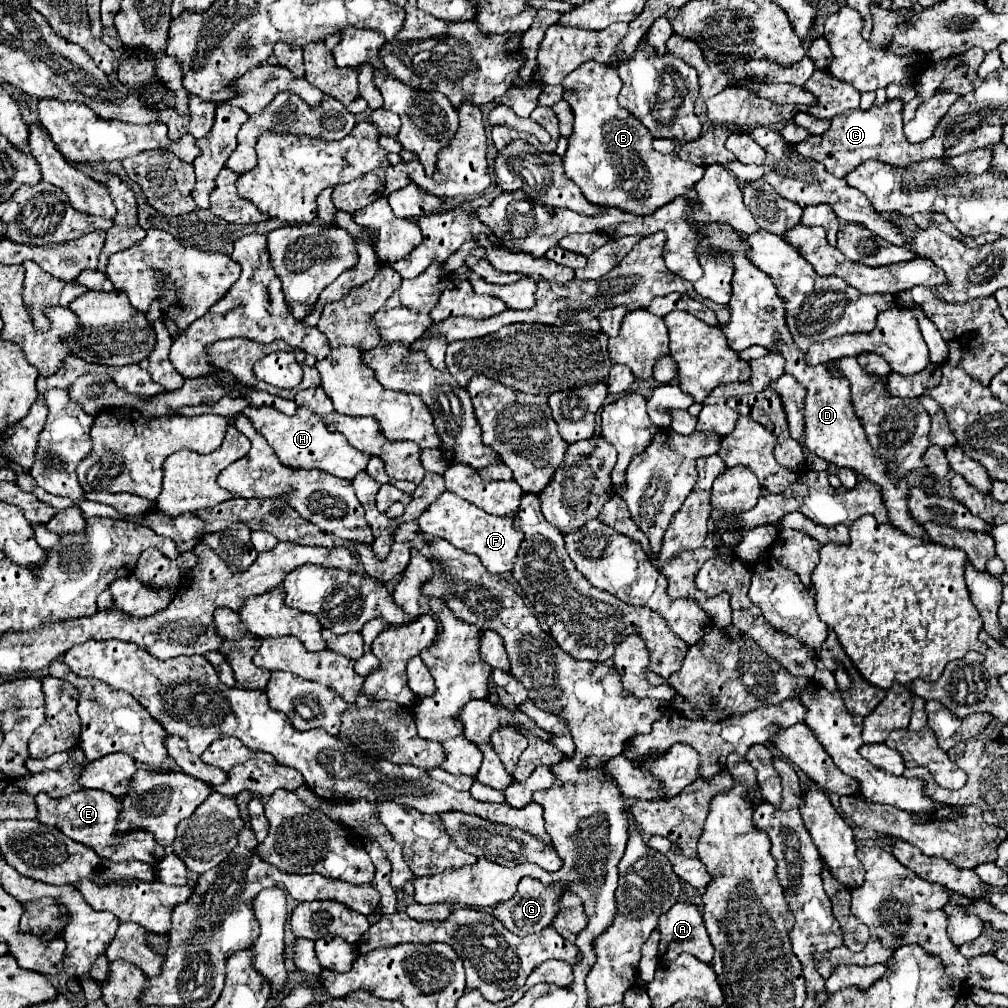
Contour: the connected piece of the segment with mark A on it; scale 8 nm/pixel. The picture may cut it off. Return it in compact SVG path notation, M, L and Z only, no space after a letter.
M677 902L669 912L657 920L661 932L659 954L665 960L675 960L679 954L689 952L705 964L713 960L713 946L707 936L705 922L695 904Z

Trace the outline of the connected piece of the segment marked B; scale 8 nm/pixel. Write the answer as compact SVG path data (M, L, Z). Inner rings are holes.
M589 61L568 74L562 87L563 100L571 104L575 114L563 168L589 202L649 216L677 196L697 200L695 184L703 178L705 168L681 160L677 152L659 154L653 150L653 134L617 102L621 78L616 69Z

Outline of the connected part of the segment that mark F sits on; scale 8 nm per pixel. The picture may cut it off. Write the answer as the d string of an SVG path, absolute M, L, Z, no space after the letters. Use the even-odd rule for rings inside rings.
M443 492L421 516L419 526L425 534L443 538L451 542L455 548L465 550L469 554L475 554L481 558L483 566L493 574L505 574L513 570L515 556L519 550L519 544L523 540L523 532L513 528L515 516L491 516L483 512L481 508L475 508L473 504L467 504L467 500L459 500L453 492Z

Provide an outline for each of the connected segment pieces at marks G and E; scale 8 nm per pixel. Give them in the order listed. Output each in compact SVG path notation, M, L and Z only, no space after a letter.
M523 878L515 896L507 902L499 902L493 916L517 936L537 934L553 922L559 894L559 888L543 888L537 880Z
M79 790L69 796L59 798L59 800L51 800L51 798L47 798L47 794L39 794L39 796L35 796L35 806L37 806L37 820L41 824L55 826L65 836L69 836L75 842L81 842L85 846L91 846L101 858L107 858L111 862L123 862L123 860L137 858L141 862L155 866L165 856L165 848L161 844L157 844L153 838L143 838L143 840L113 838L119 832L117 822L119 822L119 814L123 808L121 808L121 802L107 792Z

